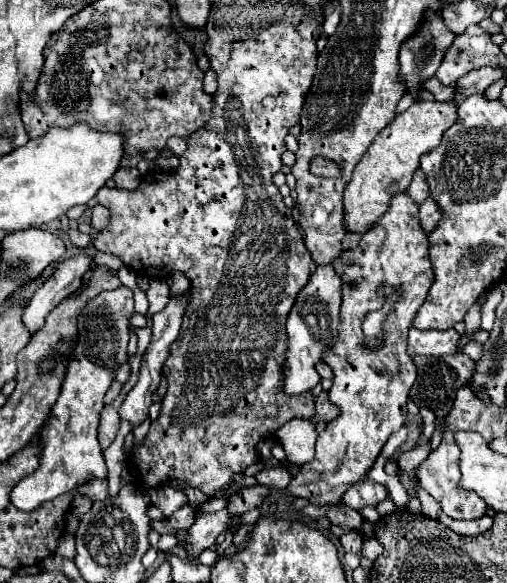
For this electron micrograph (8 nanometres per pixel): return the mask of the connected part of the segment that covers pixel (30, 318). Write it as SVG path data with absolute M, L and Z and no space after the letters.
M75 255L57 263L53 275L35 291L23 315L23 321L31 333L43 327L45 317L51 309L55 309L65 297L81 287L83 275L91 269L91 265L93 259L89 255Z

